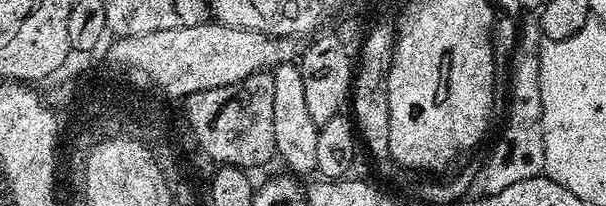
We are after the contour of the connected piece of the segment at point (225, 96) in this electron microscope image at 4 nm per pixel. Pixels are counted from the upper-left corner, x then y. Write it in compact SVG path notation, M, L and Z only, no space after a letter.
M270 72L249 75L240 84L197 91L183 102L190 136L203 141L212 162L252 171L276 156L273 139L273 79Z

